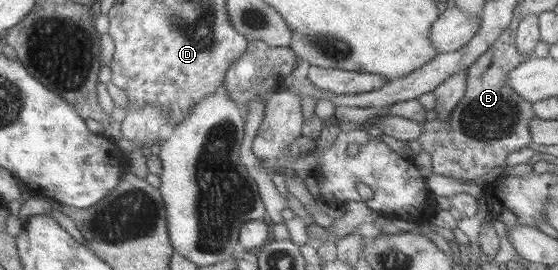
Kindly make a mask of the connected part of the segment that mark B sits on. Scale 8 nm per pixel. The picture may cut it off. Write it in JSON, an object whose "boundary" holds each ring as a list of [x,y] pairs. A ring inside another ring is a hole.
{"boundary":[[[506,28],[501,37],[467,70],[466,93],[451,113],[451,119],[447,123],[439,123],[437,120],[421,123],[422,130],[416,140],[431,155],[433,174],[459,181],[476,181],[489,174],[495,166],[504,165],[509,152],[527,146],[532,141],[529,123],[536,118],[533,104],[523,100],[507,86],[509,73],[531,56],[517,52],[517,33],[509,32]]]}

